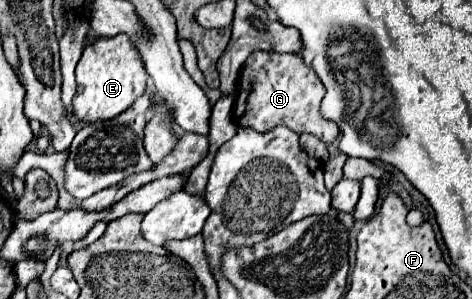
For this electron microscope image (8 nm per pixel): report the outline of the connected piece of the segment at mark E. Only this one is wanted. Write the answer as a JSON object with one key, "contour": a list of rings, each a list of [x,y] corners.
{"contour":[[[113,36],[113,38],[99,38],[95,44],[85,46],[83,56],[77,64],[77,94],[73,98],[73,112],[81,122],[99,122],[99,120],[113,120],[121,112],[125,112],[139,96],[147,90],[147,70],[143,68],[143,60],[127,36]]]}

